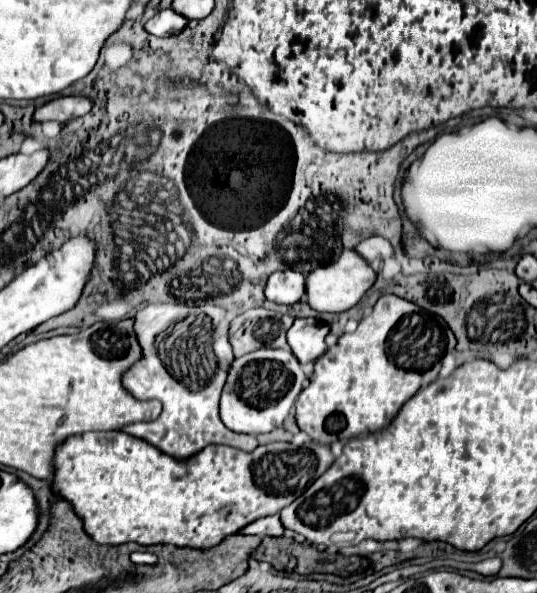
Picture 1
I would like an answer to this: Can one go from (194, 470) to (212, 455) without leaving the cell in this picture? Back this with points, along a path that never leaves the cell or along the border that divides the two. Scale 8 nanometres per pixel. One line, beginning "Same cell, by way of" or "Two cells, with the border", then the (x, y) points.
Same cell, by way of (205, 462)

